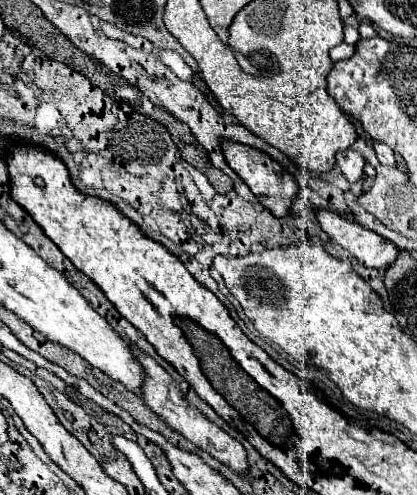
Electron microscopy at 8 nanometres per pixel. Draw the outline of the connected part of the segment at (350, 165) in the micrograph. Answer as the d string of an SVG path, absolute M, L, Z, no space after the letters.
M346 148L346 150L340 150L336 154L336 164L342 168L342 174L348 178L348 182L354 184L356 180L360 180L366 160L362 158L360 152L356 152L352 148Z

